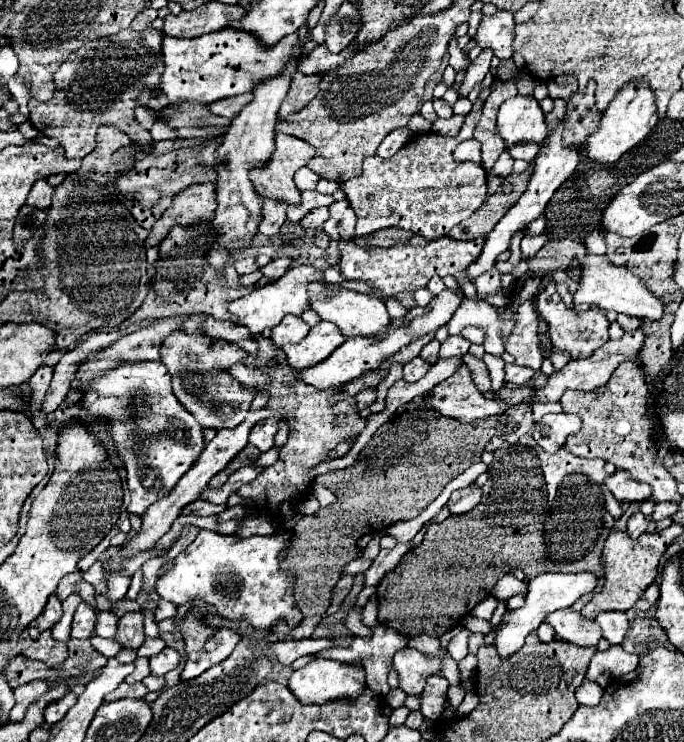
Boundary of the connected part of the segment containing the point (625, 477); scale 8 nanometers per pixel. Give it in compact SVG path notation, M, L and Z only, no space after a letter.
M617 471L607 477L605 487L615 495L619 501L647 501L651 497L651 487L647 483L635 481L627 471Z

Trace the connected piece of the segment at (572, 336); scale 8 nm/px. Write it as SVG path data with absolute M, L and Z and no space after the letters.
M549 283L539 295L537 295L537 311L549 325L549 335L553 341L553 347L571 355L571 359L585 359L587 355L593 355L595 349L603 347L609 341L609 319L603 309L589 309L583 313L575 313L569 309L561 295L555 289L555 283Z

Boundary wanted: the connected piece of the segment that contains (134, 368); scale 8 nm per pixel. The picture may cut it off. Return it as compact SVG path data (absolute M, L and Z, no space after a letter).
M159 361L123 363L107 371L83 387L83 409L95 419L109 423L115 447L127 469L127 485L131 489L129 513L145 515L145 511L169 495L181 475L193 467L205 449L203 427L177 401L171 391L169 369Z

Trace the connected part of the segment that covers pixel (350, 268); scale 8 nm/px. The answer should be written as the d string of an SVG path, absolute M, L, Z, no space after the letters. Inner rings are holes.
M413 235L409 239L409 243L403 245L395 245L389 249L365 249L355 245L353 241L349 243L341 243L341 275L345 279L351 281L365 281L367 285L383 291L387 297L395 297L401 291L417 291L421 287L425 287L429 283L429 279L433 275L445 277L445 275L453 275L463 291L467 299L477 299L475 287L473 283L467 283L469 279L465 279L465 267L469 267L469 263L477 261L477 255L481 253L481 247L485 245L485 237L481 239L473 239L473 241L457 241L451 237L441 237L437 241L425 241L421 235Z

